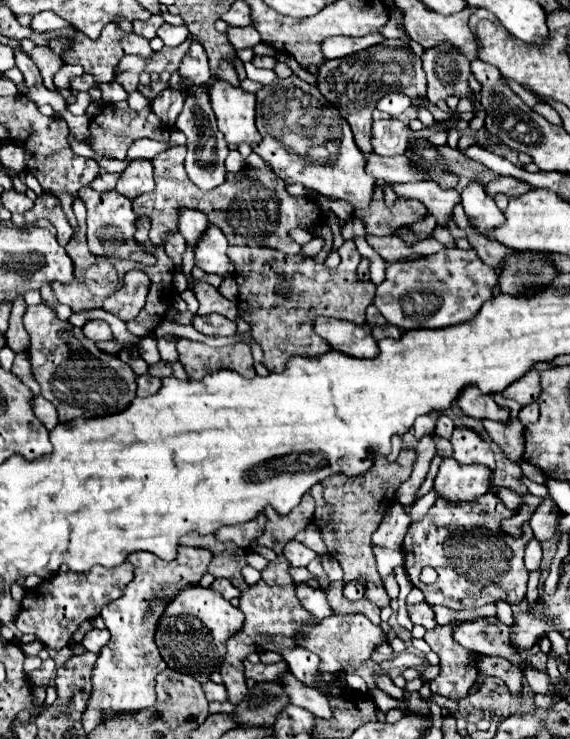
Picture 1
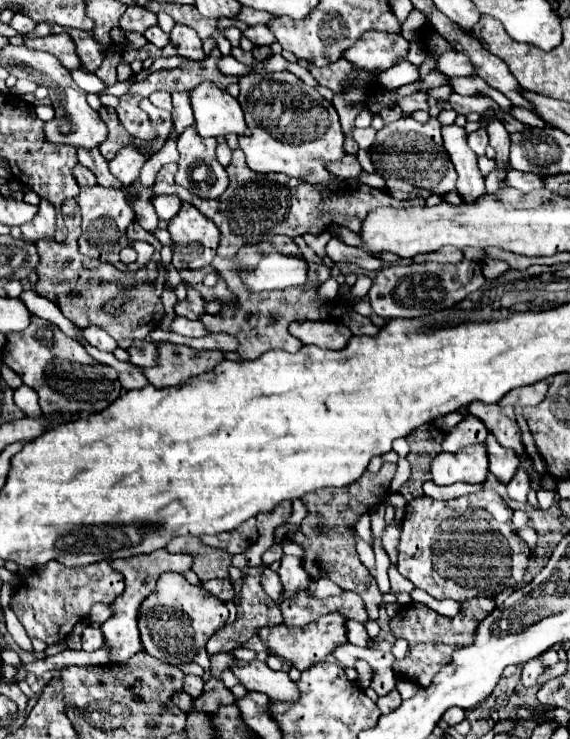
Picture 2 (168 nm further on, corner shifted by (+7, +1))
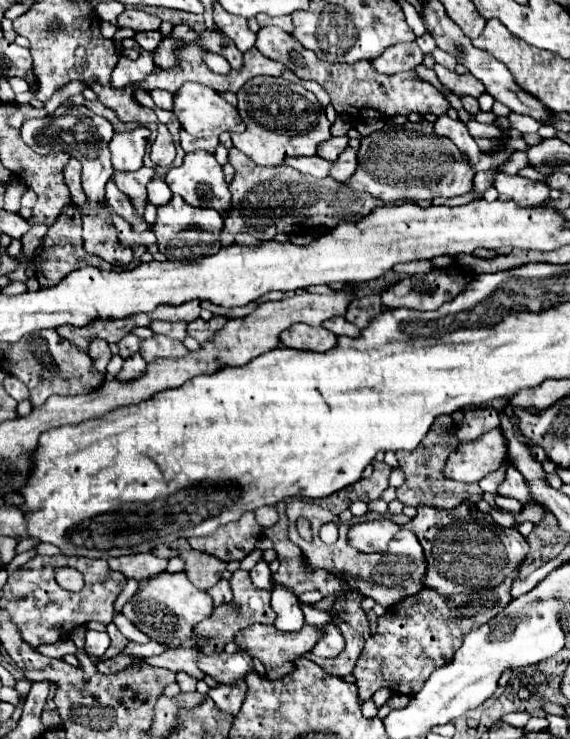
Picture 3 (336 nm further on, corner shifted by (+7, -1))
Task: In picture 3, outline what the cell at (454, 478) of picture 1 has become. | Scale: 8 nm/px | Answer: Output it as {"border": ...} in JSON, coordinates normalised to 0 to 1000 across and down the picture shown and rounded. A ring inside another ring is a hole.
{"border":[[[877,581],[849,586],[835,597],[807,599],[786,618],[779,640],[786,648],[839,654],[888,624],[888,594]]]}

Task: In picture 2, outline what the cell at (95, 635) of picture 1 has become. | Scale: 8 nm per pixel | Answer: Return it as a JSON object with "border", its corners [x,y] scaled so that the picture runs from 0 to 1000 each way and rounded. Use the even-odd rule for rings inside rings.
{"border":[[[154,846],[144,857],[144,880],[153,882],[168,881],[182,873],[182,865],[179,865],[179,854],[172,848],[161,848]]]}

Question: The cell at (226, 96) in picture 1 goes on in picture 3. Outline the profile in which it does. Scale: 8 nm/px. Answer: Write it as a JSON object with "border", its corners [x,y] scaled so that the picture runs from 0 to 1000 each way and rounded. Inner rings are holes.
{"border":[[[323,112],[319,120],[312,120],[312,126],[305,129],[305,156],[319,166],[323,177],[330,177],[333,183],[347,188],[386,183],[393,177],[400,180],[428,177],[428,166],[418,156],[418,147],[396,139],[372,118],[354,115],[354,112]]]}

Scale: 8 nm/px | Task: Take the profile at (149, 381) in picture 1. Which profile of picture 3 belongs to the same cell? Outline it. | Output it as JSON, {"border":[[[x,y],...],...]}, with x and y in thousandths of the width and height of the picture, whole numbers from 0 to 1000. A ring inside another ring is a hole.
{"border":[[[235,478],[232,483],[225,483],[225,486],[218,488],[218,497],[214,497],[214,502],[207,505],[207,513],[214,513],[214,516],[232,516],[232,513],[239,513],[239,510],[249,507],[253,497],[256,497],[256,488],[249,486],[249,480],[246,480],[246,478]]]}

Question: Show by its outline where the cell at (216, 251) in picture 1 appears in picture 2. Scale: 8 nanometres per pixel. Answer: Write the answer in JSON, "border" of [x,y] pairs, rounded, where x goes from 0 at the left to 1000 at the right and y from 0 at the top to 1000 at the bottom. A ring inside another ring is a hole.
{"border":[[[323,275],[316,288],[295,302],[295,313],[305,329],[302,356],[309,364],[354,364],[372,356],[386,313],[344,280]]]}

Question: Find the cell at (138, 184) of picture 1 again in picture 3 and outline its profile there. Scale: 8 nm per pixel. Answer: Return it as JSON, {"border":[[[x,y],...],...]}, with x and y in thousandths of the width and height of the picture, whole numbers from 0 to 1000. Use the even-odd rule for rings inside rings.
{"border":[[[256,172],[200,180],[200,185],[193,191],[200,229],[207,229],[207,231],[246,229],[260,191],[263,191],[263,177]]]}

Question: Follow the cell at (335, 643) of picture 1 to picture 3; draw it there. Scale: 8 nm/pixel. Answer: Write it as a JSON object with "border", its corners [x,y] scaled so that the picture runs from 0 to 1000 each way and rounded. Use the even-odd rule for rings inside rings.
{"border":[[[439,846],[439,848],[425,851],[411,862],[411,870],[425,881],[432,881],[442,892],[456,892],[460,894],[460,900],[467,903],[470,919],[491,919],[491,916],[498,916],[502,911],[509,911],[516,905],[516,892],[523,892],[533,884],[540,884],[551,876],[551,870],[561,865],[561,859],[565,857],[554,848],[547,848],[547,846],[533,846],[519,857],[498,857],[498,854],[488,854],[477,846]]]}

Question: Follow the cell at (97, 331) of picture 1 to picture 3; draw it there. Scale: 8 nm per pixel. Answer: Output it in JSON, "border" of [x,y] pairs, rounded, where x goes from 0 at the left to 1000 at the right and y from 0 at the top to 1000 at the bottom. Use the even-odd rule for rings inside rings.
{"border":[[[165,459],[154,470],[154,480],[161,483],[165,488],[165,497],[172,502],[179,502],[179,507],[186,507],[186,494],[193,488],[193,472],[189,472],[189,464],[179,461],[179,459]]]}

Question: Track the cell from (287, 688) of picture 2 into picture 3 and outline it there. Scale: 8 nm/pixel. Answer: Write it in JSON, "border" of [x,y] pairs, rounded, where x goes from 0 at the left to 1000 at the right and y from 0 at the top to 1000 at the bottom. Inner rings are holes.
{"border":[[[428,881],[407,886],[404,884],[354,886],[347,892],[347,903],[382,924],[407,927],[411,922],[428,919],[435,908],[442,908],[442,889]]]}

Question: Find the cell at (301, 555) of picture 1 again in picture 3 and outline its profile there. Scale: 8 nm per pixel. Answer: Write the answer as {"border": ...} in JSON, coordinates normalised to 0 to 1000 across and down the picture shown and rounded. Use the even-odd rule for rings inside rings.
{"border":[[[495,792],[477,797],[477,824],[484,827],[481,848],[491,854],[523,854],[533,846],[533,829],[526,824],[523,808]]]}

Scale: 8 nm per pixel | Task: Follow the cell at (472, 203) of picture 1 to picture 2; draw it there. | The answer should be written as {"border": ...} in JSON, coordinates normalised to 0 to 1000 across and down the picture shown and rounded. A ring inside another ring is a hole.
{"border":[[[789,169],[775,175],[779,202],[789,210],[789,218],[800,226],[804,248],[800,256],[814,275],[832,275],[839,264],[849,264],[849,240],[835,223],[835,207],[818,194],[818,177],[804,169]]]}

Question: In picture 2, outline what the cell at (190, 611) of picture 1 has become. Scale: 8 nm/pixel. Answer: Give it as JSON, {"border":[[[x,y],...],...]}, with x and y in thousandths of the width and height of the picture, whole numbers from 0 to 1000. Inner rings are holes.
{"border":[[[284,775],[274,800],[249,816],[242,832],[246,862],[256,884],[302,900],[337,897],[365,865],[396,846],[400,821],[358,794],[333,792],[316,775]]]}

